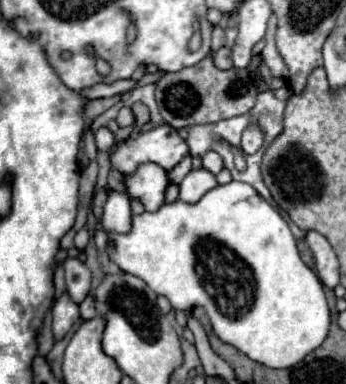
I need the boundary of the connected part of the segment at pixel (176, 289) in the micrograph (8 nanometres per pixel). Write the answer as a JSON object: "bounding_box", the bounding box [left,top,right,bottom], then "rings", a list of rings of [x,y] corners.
{"bounding_box":[109,182,329,368],"rings":[[[229,182],[229,184],[219,184],[215,186],[213,190],[205,192],[205,196],[195,202],[195,204],[187,204],[187,202],[181,202],[181,200],[175,200],[171,204],[163,204],[157,212],[143,212],[139,216],[133,216],[133,230],[129,234],[109,234],[109,256],[111,256],[111,262],[115,262],[123,272],[127,274],[133,274],[141,280],[147,282],[147,286],[159,294],[159,296],[165,296],[171,306],[175,310],[181,310],[181,312],[189,312],[193,306],[201,306],[205,308],[213,328],[215,328],[215,334],[235,346],[237,350],[241,350],[243,354],[247,354],[251,360],[255,362],[261,362],[269,368],[289,368],[289,366],[295,366],[297,362],[301,362],[311,350],[319,348],[321,342],[327,338],[327,332],[329,332],[329,306],[327,306],[327,300],[325,300],[325,294],[323,294],[323,286],[319,282],[319,278],[315,276],[313,270],[309,270],[299,252],[297,252],[297,242],[289,230],[289,224],[283,220],[283,216],[265,200],[261,198],[253,186],[245,184],[245,182]]]}

